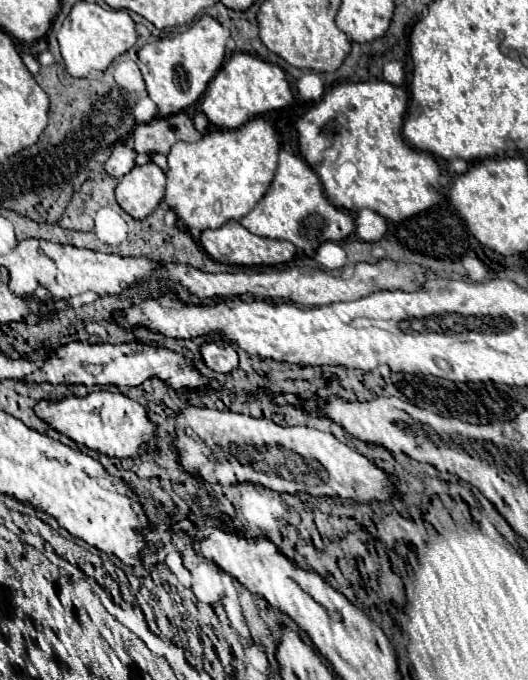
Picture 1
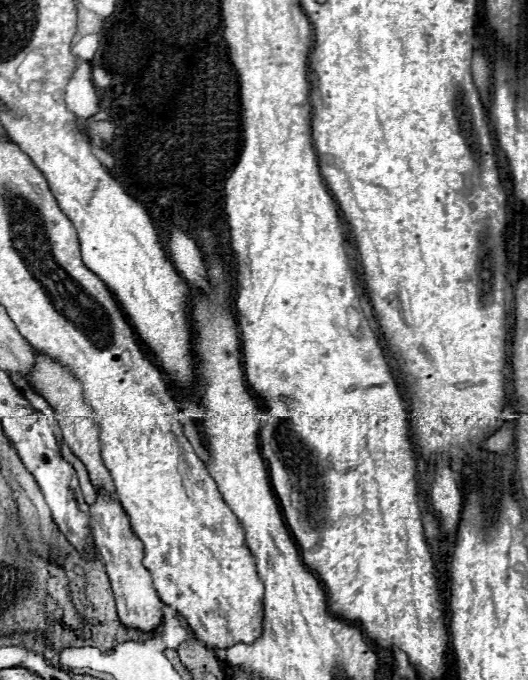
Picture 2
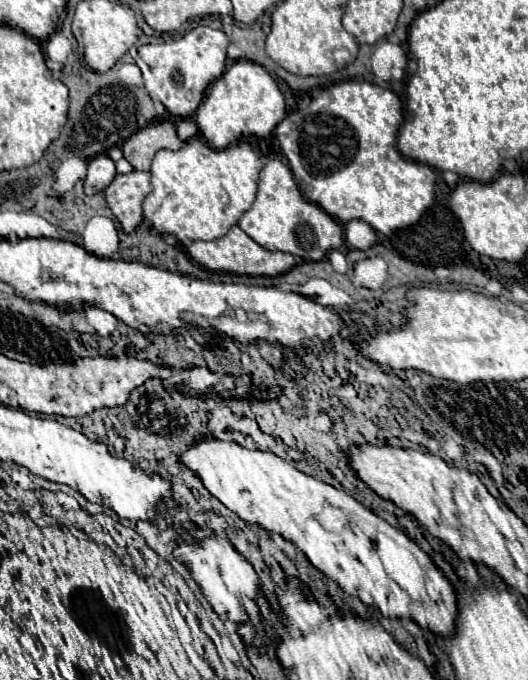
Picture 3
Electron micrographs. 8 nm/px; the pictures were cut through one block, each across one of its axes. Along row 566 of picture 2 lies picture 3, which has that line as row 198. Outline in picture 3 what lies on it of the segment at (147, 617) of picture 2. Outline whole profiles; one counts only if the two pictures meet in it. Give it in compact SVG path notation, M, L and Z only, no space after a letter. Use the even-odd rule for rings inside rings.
M138 170L116 176L106 188L106 202L124 232L134 232L142 222L142 202L150 194L150 188L150 174Z

